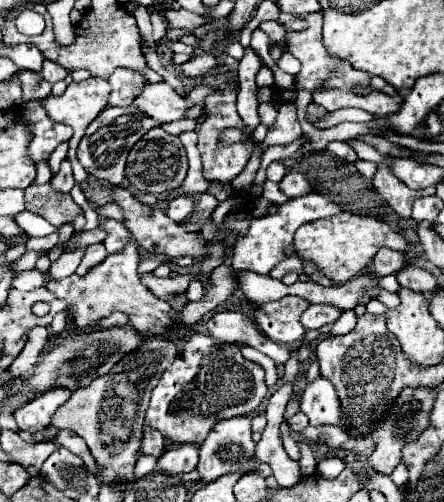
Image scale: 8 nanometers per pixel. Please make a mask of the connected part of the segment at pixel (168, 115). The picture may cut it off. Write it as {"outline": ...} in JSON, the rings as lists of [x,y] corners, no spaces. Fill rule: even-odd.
{"outline":[[[146,83],[134,105],[156,123],[178,121],[186,117],[186,101],[168,83]]]}

